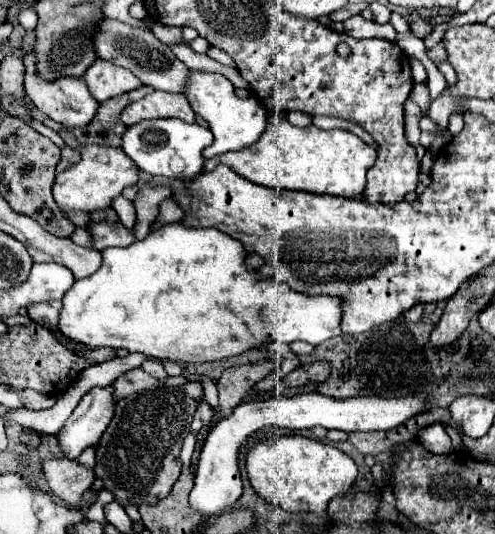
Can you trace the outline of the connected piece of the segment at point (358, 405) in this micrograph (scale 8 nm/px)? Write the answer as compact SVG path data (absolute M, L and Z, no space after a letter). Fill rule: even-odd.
M318 391L298 393L292 397L272 397L266 401L244 403L238 405L230 415L222 417L208 433L200 461L196 469L194 489L190 493L190 505L202 517L214 517L222 511L234 507L238 497L242 495L242 477L238 469L238 449L240 445L262 427L284 427L292 431L324 427L324 429L340 429L340 431L388 431L404 423L406 419L424 411L428 393L408 393L402 397L376 397L376 395L358 395L348 399L334 399L330 395L322 395Z

